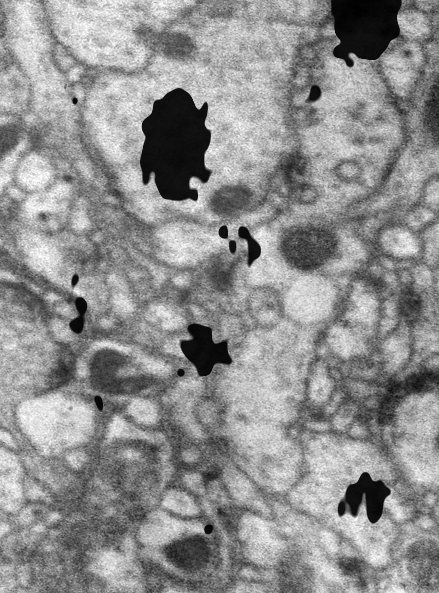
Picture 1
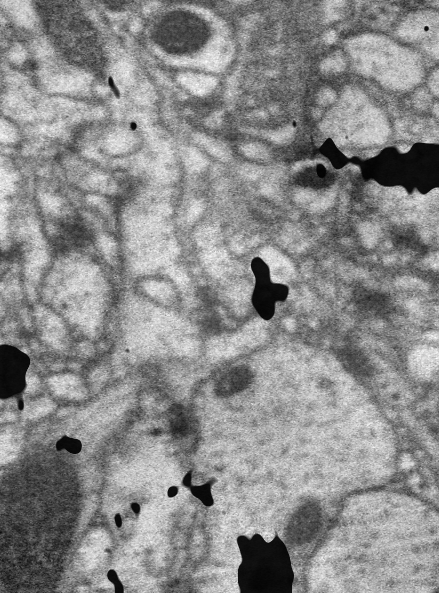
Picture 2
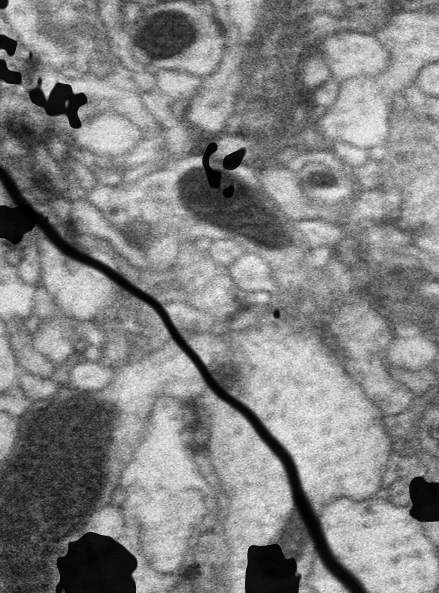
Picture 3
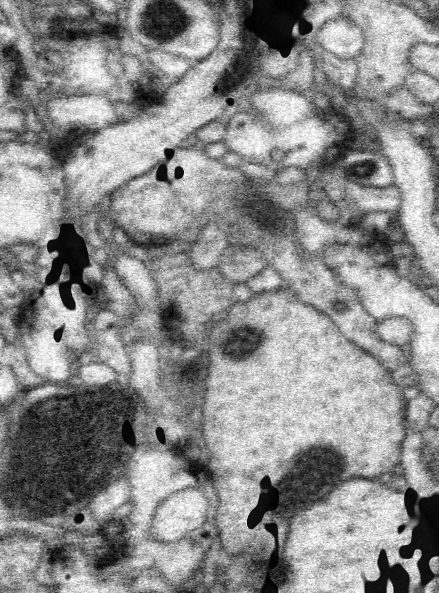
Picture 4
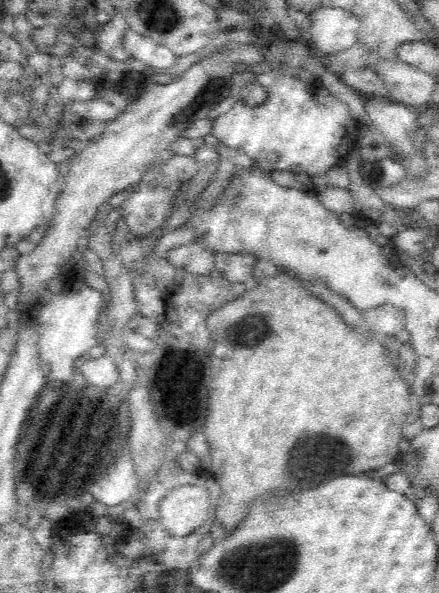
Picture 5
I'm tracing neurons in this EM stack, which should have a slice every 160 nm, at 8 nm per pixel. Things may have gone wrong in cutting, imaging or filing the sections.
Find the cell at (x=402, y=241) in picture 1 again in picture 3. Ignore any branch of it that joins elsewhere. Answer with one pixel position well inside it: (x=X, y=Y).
(x=87, y=376)

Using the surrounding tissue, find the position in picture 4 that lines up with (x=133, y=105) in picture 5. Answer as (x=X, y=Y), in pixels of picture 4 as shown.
(x=133, y=105)

